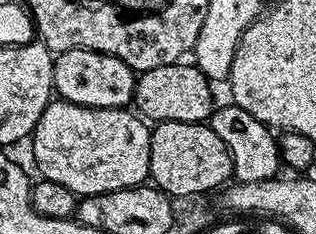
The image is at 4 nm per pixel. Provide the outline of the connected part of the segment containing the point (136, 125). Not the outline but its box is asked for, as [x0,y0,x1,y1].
[30,99,151,198]

